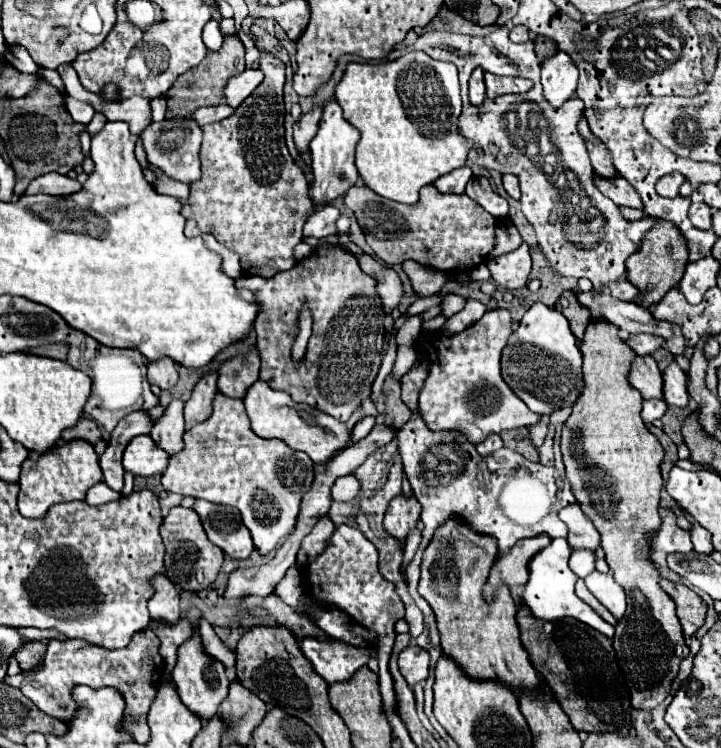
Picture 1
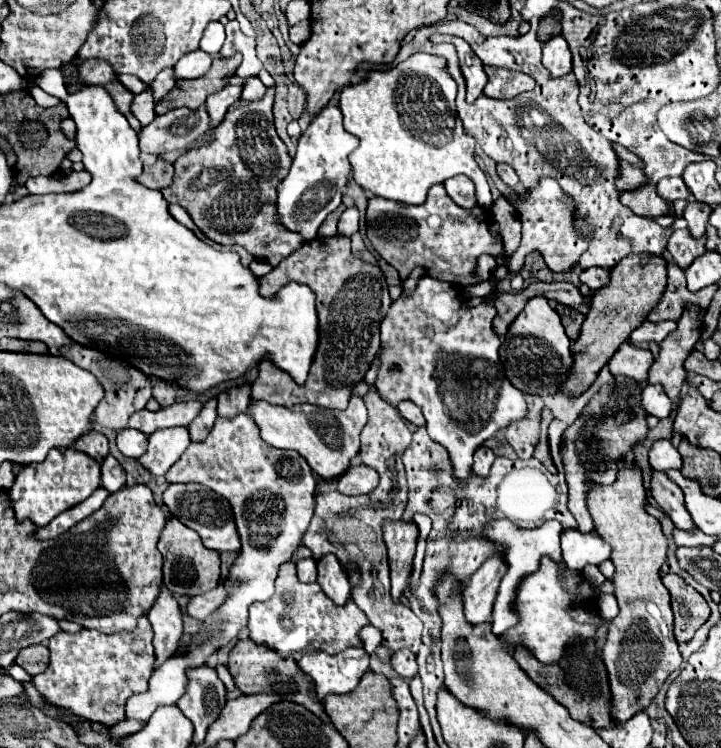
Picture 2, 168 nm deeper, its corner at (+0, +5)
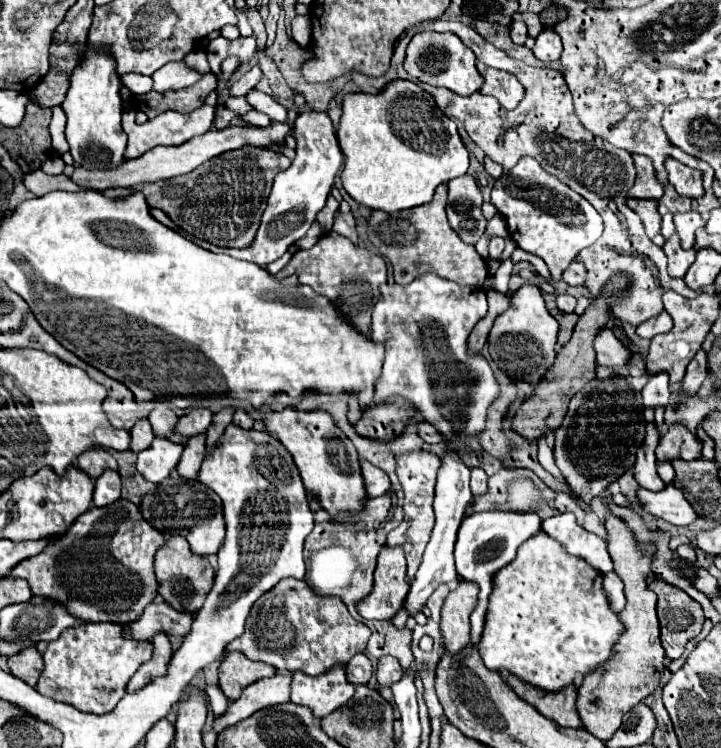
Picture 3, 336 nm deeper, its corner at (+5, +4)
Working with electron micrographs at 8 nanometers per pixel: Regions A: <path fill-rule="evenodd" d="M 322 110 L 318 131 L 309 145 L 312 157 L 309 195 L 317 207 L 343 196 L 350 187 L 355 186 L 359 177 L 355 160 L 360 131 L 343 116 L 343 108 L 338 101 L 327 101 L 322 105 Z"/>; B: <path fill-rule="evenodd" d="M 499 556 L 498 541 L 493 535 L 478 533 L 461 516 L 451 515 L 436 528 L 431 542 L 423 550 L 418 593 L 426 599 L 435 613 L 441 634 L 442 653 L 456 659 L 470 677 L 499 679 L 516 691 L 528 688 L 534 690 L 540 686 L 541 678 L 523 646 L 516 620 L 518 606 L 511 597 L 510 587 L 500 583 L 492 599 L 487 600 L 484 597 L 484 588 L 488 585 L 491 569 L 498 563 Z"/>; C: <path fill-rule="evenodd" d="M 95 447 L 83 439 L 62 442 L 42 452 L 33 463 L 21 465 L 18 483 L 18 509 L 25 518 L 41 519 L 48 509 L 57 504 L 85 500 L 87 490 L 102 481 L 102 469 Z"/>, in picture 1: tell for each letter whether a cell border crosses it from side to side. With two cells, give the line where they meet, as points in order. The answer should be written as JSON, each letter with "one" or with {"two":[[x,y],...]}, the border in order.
{"A":"one","B":"one","C":"one"}

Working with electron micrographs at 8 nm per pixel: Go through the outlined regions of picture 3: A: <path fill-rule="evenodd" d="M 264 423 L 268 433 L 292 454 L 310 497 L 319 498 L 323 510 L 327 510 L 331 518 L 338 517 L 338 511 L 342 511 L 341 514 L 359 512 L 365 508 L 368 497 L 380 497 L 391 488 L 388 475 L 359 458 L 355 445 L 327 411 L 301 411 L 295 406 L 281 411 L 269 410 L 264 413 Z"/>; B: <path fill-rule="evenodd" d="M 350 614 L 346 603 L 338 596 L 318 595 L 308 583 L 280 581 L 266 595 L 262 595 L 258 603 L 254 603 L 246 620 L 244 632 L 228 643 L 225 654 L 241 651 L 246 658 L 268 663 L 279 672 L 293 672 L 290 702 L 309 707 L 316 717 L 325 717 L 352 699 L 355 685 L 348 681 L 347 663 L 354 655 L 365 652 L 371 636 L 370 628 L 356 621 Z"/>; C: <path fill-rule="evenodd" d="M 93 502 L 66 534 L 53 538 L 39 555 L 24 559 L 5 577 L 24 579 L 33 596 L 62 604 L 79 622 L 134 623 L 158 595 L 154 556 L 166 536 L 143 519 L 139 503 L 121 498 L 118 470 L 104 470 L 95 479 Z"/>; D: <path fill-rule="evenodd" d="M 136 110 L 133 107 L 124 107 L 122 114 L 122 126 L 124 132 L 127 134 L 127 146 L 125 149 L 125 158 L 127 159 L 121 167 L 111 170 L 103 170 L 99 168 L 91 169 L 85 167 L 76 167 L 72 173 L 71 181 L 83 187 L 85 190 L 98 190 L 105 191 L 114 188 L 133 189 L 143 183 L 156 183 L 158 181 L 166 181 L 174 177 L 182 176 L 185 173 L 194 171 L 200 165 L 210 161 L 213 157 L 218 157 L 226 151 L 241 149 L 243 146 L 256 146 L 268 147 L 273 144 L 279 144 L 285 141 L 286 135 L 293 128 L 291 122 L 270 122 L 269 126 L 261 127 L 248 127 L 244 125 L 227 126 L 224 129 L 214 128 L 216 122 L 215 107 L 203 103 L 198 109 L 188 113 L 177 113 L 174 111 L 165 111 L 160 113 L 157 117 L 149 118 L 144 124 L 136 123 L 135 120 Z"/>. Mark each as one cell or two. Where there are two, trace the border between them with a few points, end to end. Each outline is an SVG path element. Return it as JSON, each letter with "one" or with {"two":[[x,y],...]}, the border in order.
{"A":{"two":[[360,459],[358,461],[361,478],[364,481],[364,488],[368,496]]},"B":{"two":[[346,664],[337,664],[331,669],[315,675],[304,673],[301,670],[293,672]]},"C":{"two":[[120,498],[103,506],[92,503]]},"D":{"two":[[213,128],[180,144],[156,145],[136,158],[127,160]]}}

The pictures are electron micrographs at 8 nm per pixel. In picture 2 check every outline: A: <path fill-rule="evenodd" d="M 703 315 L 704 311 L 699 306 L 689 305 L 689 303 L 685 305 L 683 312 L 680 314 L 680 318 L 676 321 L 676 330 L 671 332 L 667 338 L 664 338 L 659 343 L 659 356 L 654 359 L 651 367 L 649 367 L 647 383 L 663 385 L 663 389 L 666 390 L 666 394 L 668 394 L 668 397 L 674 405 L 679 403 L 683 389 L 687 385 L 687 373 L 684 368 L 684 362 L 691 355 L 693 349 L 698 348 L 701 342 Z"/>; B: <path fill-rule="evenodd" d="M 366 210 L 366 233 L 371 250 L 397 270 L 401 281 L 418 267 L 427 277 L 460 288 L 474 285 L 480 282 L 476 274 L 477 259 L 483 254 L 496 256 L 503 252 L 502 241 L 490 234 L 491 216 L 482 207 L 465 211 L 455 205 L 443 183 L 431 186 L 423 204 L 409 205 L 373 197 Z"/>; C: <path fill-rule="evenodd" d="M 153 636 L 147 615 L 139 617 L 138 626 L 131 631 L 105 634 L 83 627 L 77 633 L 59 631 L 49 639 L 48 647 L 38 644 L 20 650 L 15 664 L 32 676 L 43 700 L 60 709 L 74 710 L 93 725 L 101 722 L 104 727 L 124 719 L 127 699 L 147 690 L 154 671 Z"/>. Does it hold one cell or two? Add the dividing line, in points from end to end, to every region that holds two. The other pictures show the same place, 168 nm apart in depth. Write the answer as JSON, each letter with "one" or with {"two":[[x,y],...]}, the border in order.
{"A":"one","B":"one","C":{"two":[[48,647],[49,660],[46,668],[37,675],[32,676]]}}

